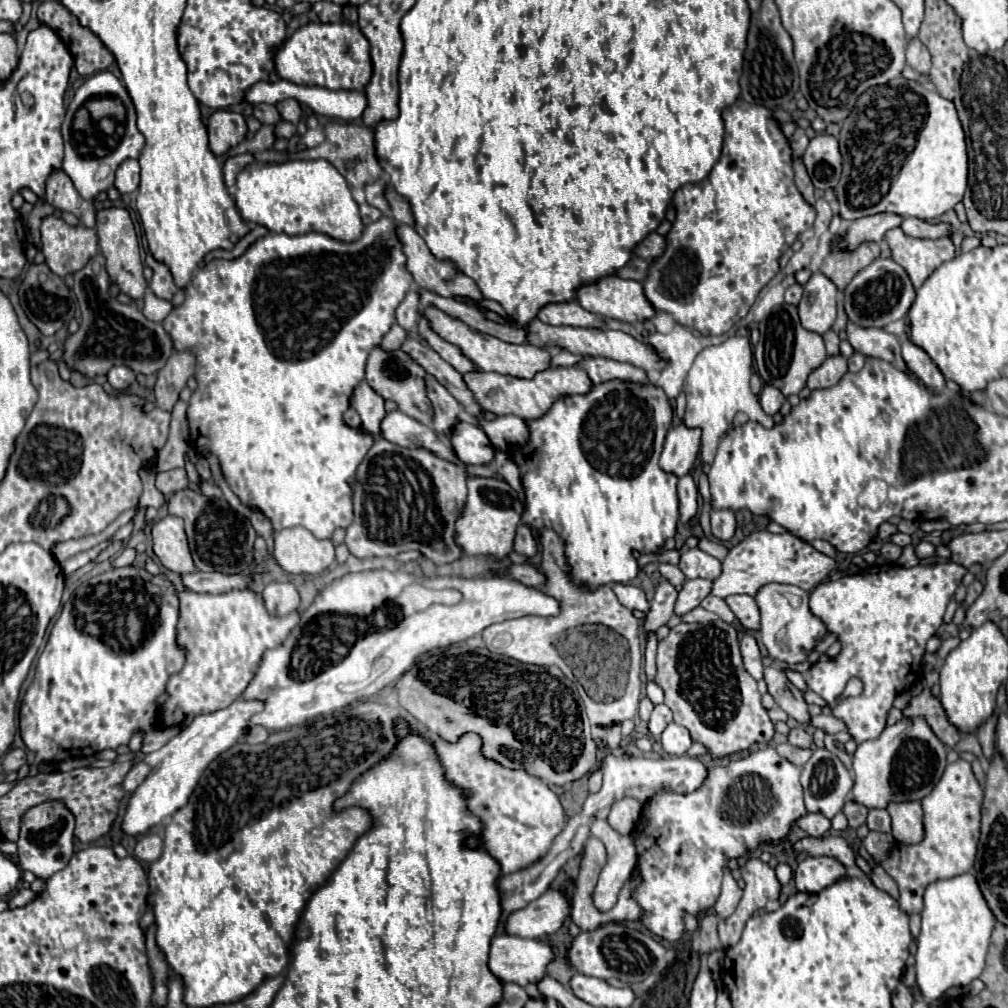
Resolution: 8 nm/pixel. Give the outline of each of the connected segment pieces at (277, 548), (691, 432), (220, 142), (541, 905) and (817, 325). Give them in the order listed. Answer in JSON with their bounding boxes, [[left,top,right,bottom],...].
[[274,526,334,574],[660,424,700,478],[208,110,246,156],[506,890,570,938],[798,272,836,334]]

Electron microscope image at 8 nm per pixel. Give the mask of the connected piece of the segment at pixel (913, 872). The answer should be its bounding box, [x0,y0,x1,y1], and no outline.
[882,760,982,912]

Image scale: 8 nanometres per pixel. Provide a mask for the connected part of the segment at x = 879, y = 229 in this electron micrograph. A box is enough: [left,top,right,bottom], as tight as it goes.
[838,212,904,250]

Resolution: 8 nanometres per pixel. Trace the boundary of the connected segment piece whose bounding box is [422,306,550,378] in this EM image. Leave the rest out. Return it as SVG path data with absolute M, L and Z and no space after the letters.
M436 306L424 308L422 316L430 322L430 328L434 328L434 332L438 336L442 336L446 342L458 346L462 350L462 354L466 358L470 358L480 370L508 374L508 376L516 376L516 378L532 378L536 372L550 368L550 352L548 350L536 348L532 344L508 344L508 342L504 342L504 340L500 340L496 336L482 334L482 332L466 326L462 320L444 314Z

